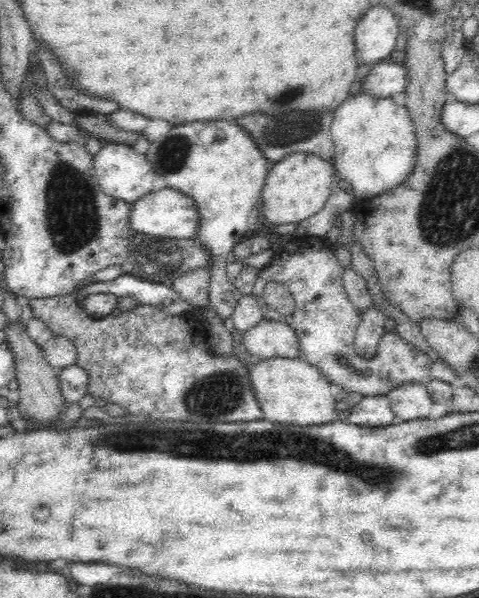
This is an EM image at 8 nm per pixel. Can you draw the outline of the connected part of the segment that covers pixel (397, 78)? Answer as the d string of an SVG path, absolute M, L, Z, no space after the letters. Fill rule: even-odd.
M379 62L375 64L371 71L366 75L362 91L375 97L393 97L396 93L404 93L408 84L408 71L403 63L397 62Z

